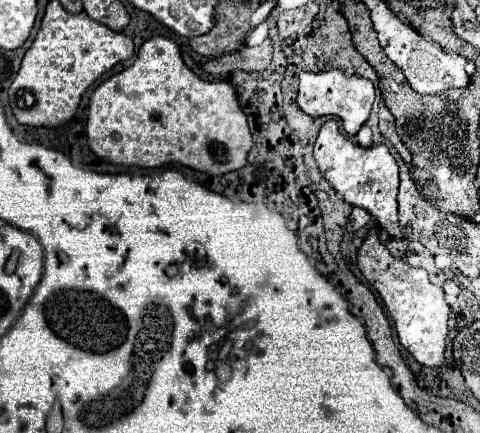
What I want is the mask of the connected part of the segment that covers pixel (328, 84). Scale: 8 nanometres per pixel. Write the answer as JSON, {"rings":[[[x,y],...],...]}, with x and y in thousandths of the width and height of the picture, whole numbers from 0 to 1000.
{"rings":[[[713,162],[683,166],[625,166],[625,208],[617,226],[629,259],[642,268],[704,268],[713,277],[713,296],[738,314],[750,291],[767,277],[775,236],[779,236],[779,199],[771,185],[750,176],[721,176]]]}

